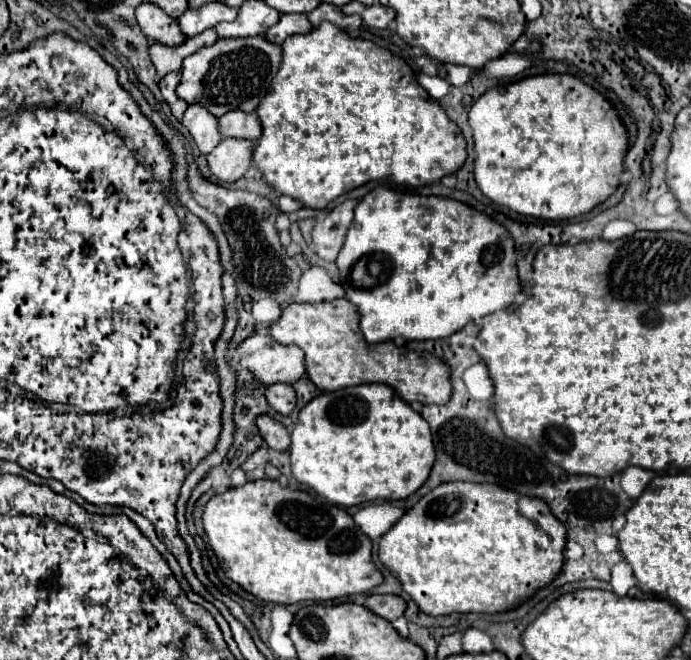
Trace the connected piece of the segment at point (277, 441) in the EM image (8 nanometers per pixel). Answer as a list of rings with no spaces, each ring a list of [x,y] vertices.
[[[260,415],[260,417],[256,417],[256,427],[258,427],[262,439],[268,443],[268,447],[272,447],[272,449],[288,449],[290,435],[288,435],[284,425],[280,425],[278,421],[274,421],[268,415]]]

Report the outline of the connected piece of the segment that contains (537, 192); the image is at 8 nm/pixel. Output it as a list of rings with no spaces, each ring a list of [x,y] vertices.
[[[534,75],[486,91],[470,109],[468,117],[474,137],[474,179],[490,201],[520,215],[536,219],[572,219],[588,213],[594,205],[608,199],[618,187],[628,135],[614,107],[590,85],[572,75]]]

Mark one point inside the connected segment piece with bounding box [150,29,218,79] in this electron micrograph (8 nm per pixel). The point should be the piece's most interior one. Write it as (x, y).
(165, 60)

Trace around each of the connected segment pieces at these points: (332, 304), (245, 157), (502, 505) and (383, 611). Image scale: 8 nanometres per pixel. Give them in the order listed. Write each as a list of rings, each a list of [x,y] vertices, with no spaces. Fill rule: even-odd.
[[[348,299],[320,303],[292,303],[282,307],[280,319],[270,325],[270,337],[282,345],[296,345],[304,351],[306,375],[320,391],[338,391],[362,383],[386,383],[406,403],[436,403],[450,399],[450,369],[428,353],[396,347],[386,341],[380,347],[366,343],[358,329],[358,315]]]
[[[222,139],[220,145],[206,157],[210,173],[224,183],[238,181],[250,167],[252,145],[254,143],[246,139]]]
[[[452,481],[442,483],[436,489],[432,489],[428,495],[424,495],[412,509],[408,509],[396,525],[390,527],[388,533],[384,533],[378,541],[378,557],[386,565],[386,569],[402,583],[404,591],[410,595],[410,599],[418,605],[418,609],[426,615],[450,615],[450,613],[500,613],[506,609],[512,609],[520,605],[526,597],[530,597],[540,587],[548,585],[554,575],[560,571],[564,563],[564,543],[566,543],[566,527],[550,513],[548,505],[536,497],[524,497],[516,491],[502,489],[498,485],[478,485],[478,483],[464,483],[464,481]]]
[[[368,595],[364,601],[364,607],[386,621],[394,621],[402,617],[406,603],[402,597],[396,597],[396,595]]]

